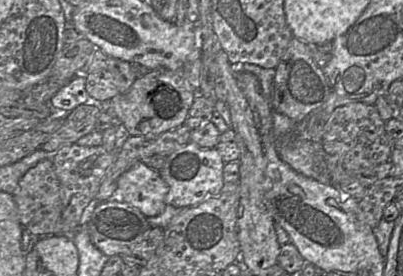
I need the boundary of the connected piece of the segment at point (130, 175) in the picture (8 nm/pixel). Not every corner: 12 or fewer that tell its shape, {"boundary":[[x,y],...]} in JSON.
{"boundary":[[140,161],[119,177],[121,200],[153,217],[164,211],[168,186]]}

